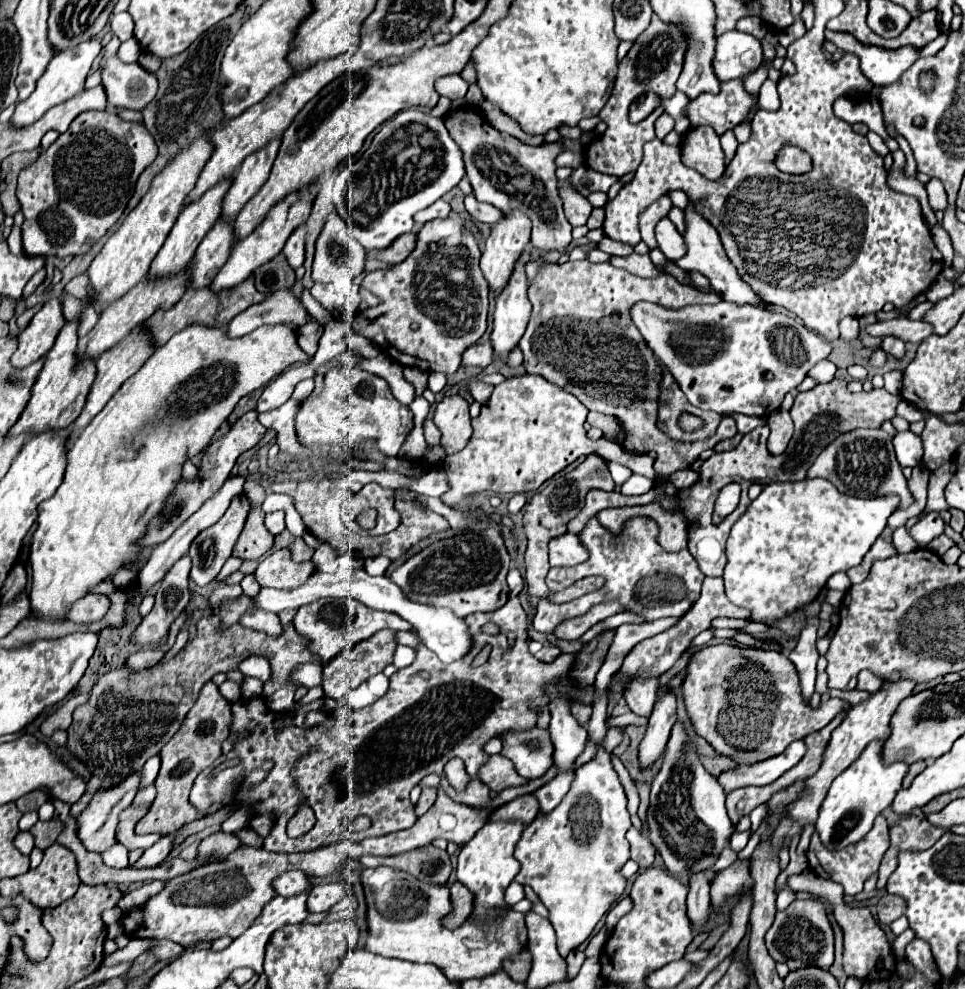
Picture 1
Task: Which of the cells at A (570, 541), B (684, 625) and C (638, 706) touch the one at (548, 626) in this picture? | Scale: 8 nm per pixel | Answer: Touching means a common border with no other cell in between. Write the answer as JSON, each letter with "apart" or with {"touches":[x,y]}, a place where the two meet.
{"A":{"touches":[579,563]},"B":{"touches":[698,597]},"C":"apart"}

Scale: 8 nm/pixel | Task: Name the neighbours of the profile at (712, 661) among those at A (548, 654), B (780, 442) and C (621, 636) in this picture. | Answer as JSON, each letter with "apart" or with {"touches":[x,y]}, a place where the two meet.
{"A":"apart","B":"apart","C":"apart"}

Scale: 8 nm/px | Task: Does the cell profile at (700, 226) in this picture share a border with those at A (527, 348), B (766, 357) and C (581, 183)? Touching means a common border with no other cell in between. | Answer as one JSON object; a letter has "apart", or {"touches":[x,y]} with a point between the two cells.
{"A":{"touches":[717,293]},"B":{"touches":[741,304]},"C":"apart"}

